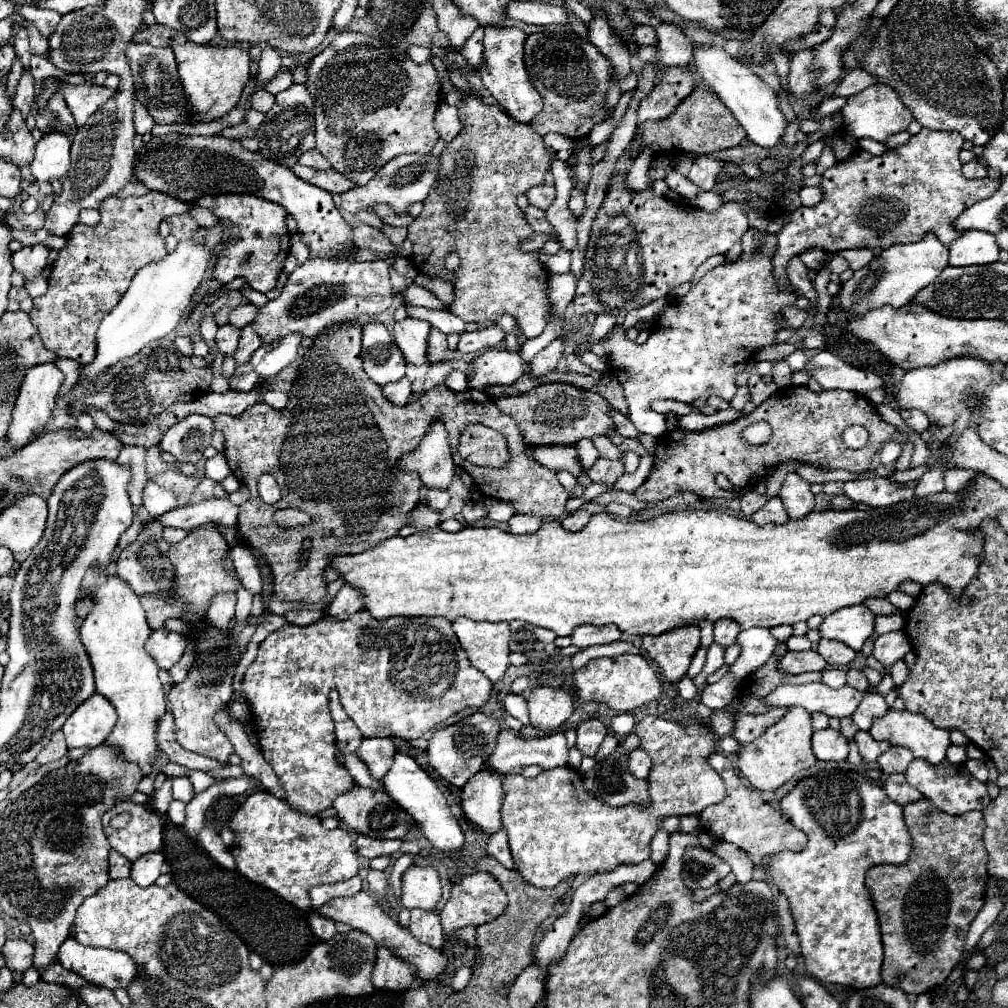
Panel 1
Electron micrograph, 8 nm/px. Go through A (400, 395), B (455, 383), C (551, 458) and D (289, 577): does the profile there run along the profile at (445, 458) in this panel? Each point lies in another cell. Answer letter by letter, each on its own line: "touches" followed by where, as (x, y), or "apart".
A: apart
B: apart
C: apart
D: touches (420, 442)

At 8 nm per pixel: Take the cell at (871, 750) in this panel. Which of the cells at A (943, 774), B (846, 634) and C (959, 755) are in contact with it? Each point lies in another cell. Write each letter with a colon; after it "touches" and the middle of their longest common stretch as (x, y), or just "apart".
A: apart
B: apart
C: apart

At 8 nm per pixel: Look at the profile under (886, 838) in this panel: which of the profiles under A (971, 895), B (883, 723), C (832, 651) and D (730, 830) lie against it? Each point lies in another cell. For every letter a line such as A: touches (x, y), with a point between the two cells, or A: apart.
A: touches (870, 896)
B: apart
C: apart
D: touches (798, 829)

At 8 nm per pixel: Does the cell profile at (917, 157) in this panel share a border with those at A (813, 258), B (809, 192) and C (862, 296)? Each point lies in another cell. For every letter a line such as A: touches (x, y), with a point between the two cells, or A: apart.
A: touches (813, 247)
B: touches (818, 202)
C: touches (918, 240)

